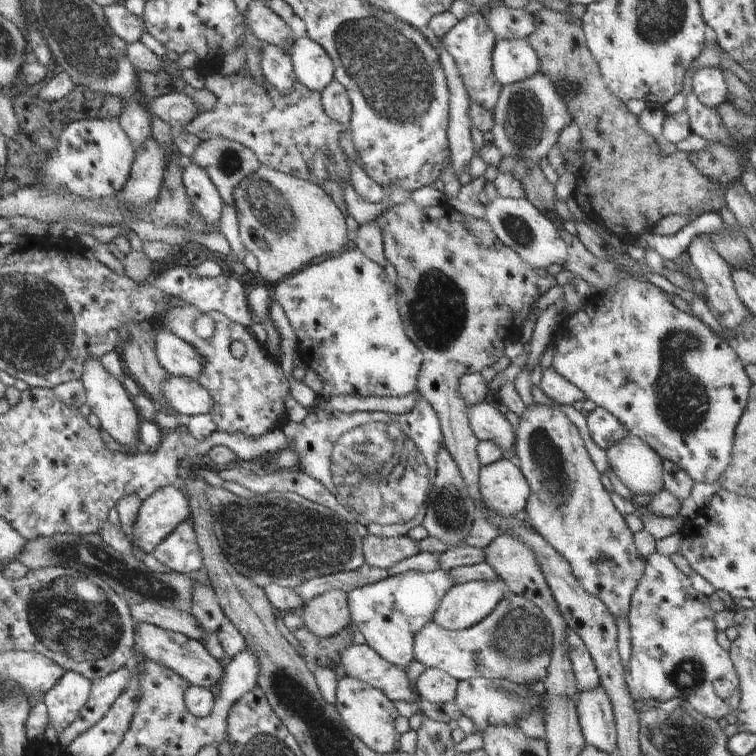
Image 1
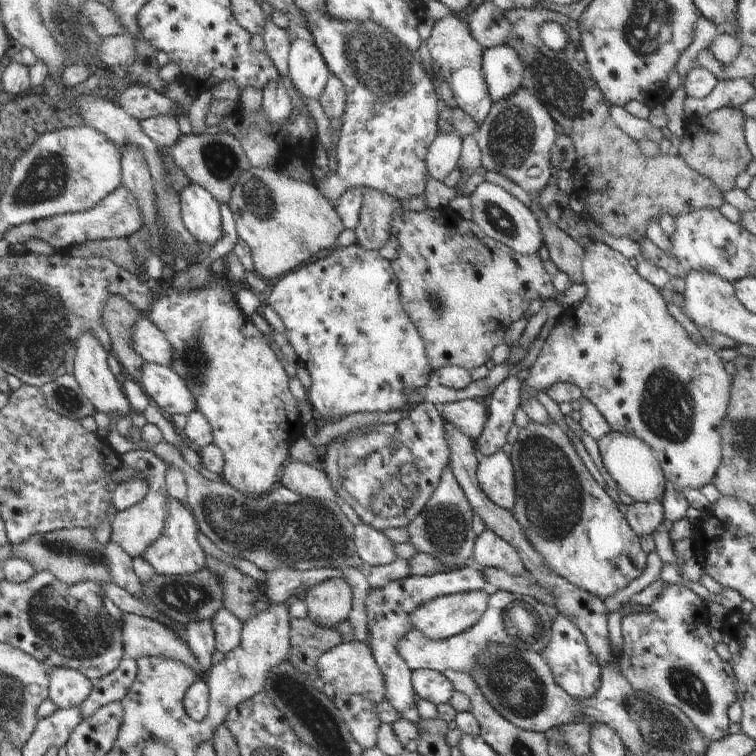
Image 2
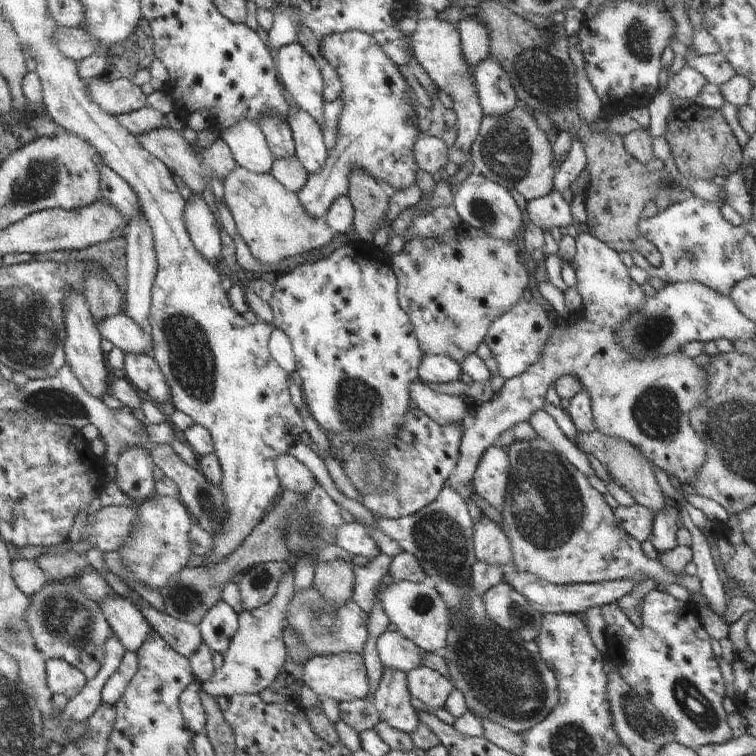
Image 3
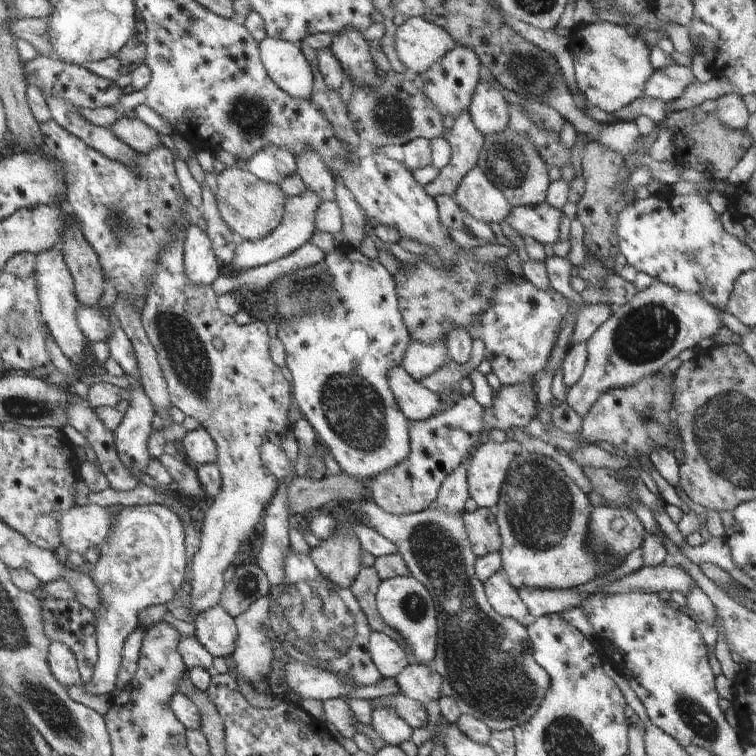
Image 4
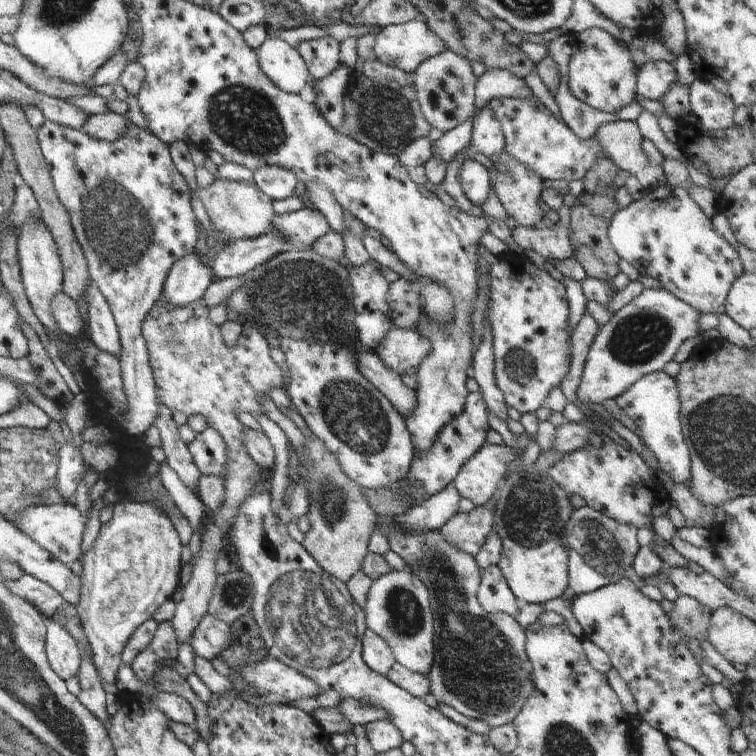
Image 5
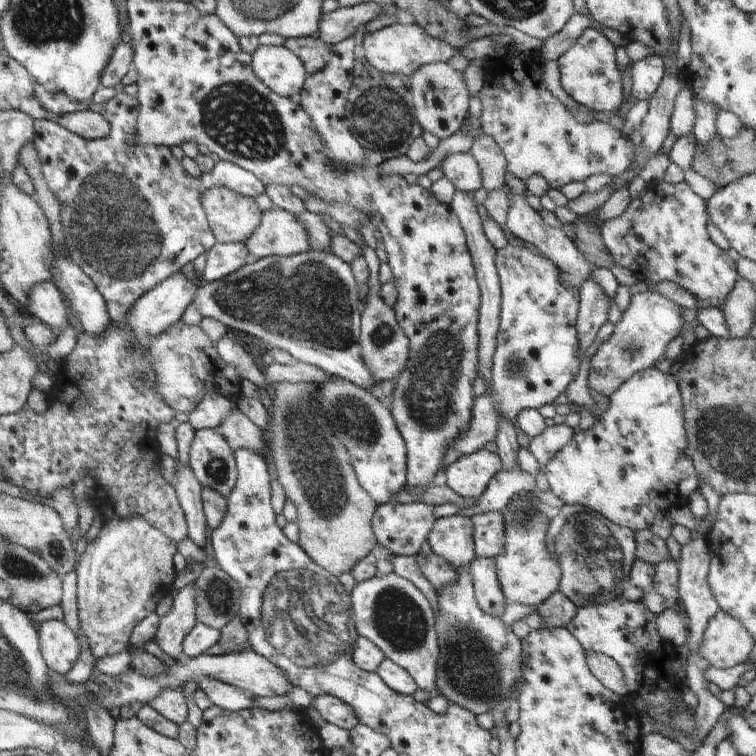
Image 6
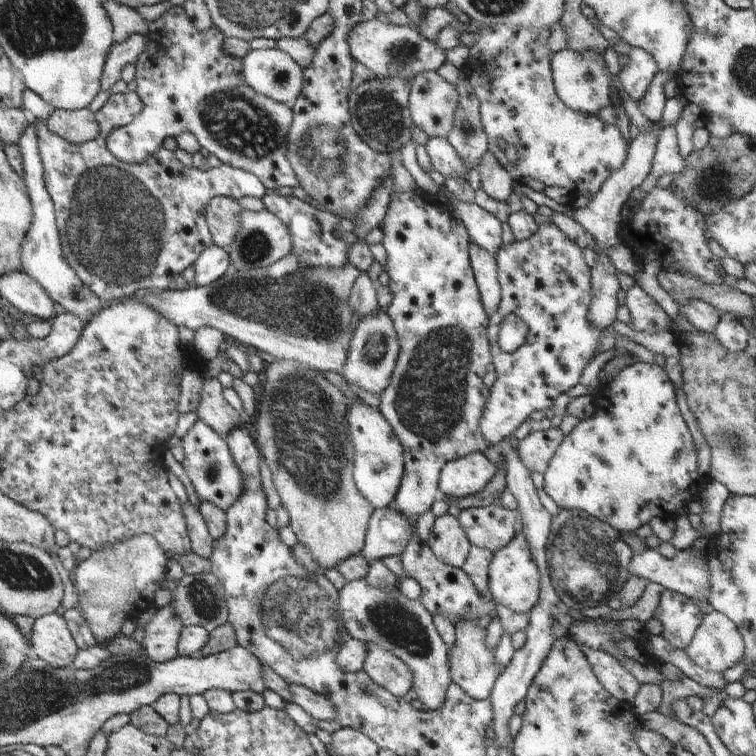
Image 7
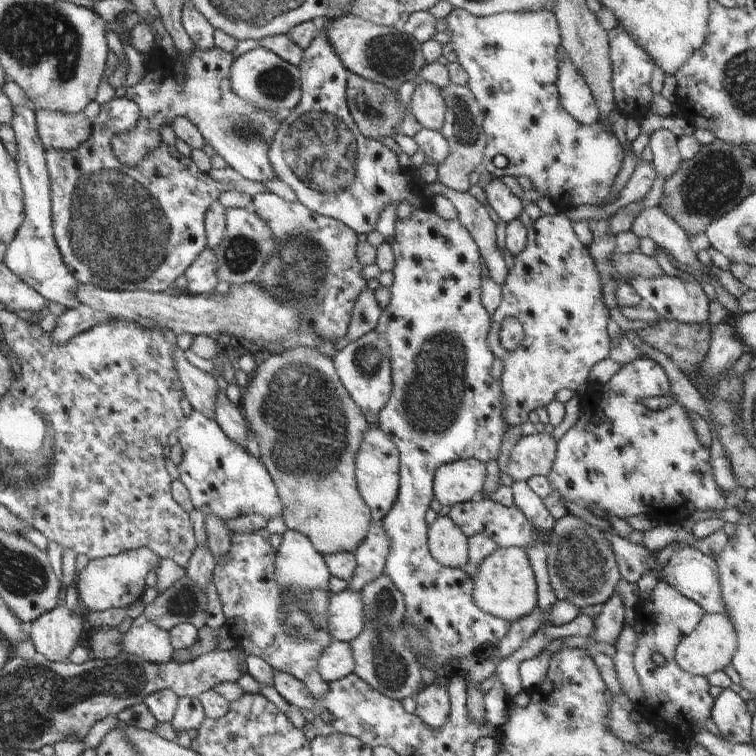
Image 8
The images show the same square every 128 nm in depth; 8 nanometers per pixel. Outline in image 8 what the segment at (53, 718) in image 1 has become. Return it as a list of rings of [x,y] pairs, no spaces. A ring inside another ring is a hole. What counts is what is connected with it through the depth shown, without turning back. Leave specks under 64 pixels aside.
[[[57,606],[51,611],[40,615],[28,625],[29,636],[36,651],[49,661],[68,662],[72,649],[83,640],[86,620],[82,616],[84,608],[80,606],[78,614],[73,614],[66,606]]]

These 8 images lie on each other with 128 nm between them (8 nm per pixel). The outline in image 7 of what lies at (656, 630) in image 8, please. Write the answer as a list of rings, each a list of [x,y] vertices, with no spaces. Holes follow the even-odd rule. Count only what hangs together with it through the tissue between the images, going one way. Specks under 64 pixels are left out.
[[[665,588],[654,617],[664,625],[663,642],[685,650],[696,634],[703,614],[687,596]]]

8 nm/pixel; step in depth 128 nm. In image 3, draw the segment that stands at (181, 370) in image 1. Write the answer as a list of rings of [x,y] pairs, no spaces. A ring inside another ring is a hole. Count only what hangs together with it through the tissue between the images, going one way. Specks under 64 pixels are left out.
[[[120,314],[97,323],[102,338],[109,340],[125,354],[150,355],[153,350],[151,334],[128,315]]]

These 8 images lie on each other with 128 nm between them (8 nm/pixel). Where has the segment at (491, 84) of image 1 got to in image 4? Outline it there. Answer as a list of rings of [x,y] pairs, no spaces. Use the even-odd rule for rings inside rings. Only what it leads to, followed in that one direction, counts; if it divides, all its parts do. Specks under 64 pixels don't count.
[[[423,16],[409,17],[396,31],[396,52],[400,60],[421,75],[456,45],[444,28],[426,21]],[[463,110],[455,118],[454,125],[445,138],[451,148],[450,162],[434,181],[423,186],[432,198],[438,194],[448,194],[453,198],[460,181],[477,165],[478,154],[485,143],[484,137],[473,125],[468,110]]]

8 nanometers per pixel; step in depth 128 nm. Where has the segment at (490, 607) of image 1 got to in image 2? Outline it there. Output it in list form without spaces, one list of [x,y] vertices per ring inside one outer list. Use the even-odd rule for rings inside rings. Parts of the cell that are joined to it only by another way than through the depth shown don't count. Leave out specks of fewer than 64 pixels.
[[[486,591],[452,593],[432,599],[410,613],[413,628],[417,628],[425,637],[432,640],[450,638],[472,628],[480,620],[489,607],[488,599],[489,593]]]

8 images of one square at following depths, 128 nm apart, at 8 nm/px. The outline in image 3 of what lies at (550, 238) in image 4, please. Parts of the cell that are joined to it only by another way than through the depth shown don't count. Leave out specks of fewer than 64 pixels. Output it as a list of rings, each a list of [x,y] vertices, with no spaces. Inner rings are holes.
[[[552,191],[550,194],[547,194],[546,196],[540,197],[539,199],[532,199],[531,201],[527,201],[526,204],[526,212],[529,221],[529,218],[532,219],[532,222],[536,224],[536,226],[539,226],[542,230],[544,228],[551,229],[554,228],[554,226],[575,226],[580,230],[582,233],[588,233],[589,232],[589,226],[586,223],[578,223],[574,218],[572,217],[572,213],[570,212],[570,205],[564,201],[564,198],[558,191]]]

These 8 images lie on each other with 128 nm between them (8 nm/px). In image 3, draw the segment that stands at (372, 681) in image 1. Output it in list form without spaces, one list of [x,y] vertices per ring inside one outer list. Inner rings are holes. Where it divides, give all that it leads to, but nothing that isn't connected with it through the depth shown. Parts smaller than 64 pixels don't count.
[[[341,652],[333,655],[316,655],[310,657],[303,666],[302,680],[317,695],[323,694],[334,700],[365,700],[369,693],[369,676],[361,654]]]

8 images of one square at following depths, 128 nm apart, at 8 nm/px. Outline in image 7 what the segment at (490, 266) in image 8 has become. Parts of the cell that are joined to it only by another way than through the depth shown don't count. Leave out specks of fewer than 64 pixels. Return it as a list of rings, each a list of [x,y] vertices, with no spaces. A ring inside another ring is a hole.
[[[450,194],[448,197],[454,213],[466,227],[471,240],[494,258],[502,246],[501,222],[476,203],[465,203]]]

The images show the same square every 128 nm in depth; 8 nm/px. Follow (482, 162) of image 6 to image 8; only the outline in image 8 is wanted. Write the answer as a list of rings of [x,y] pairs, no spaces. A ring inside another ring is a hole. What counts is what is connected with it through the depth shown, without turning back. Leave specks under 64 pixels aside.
[[[494,177],[490,182],[484,184],[483,190],[490,206],[501,220],[508,224],[515,218],[520,218],[523,211],[523,202],[502,183],[502,179]]]

